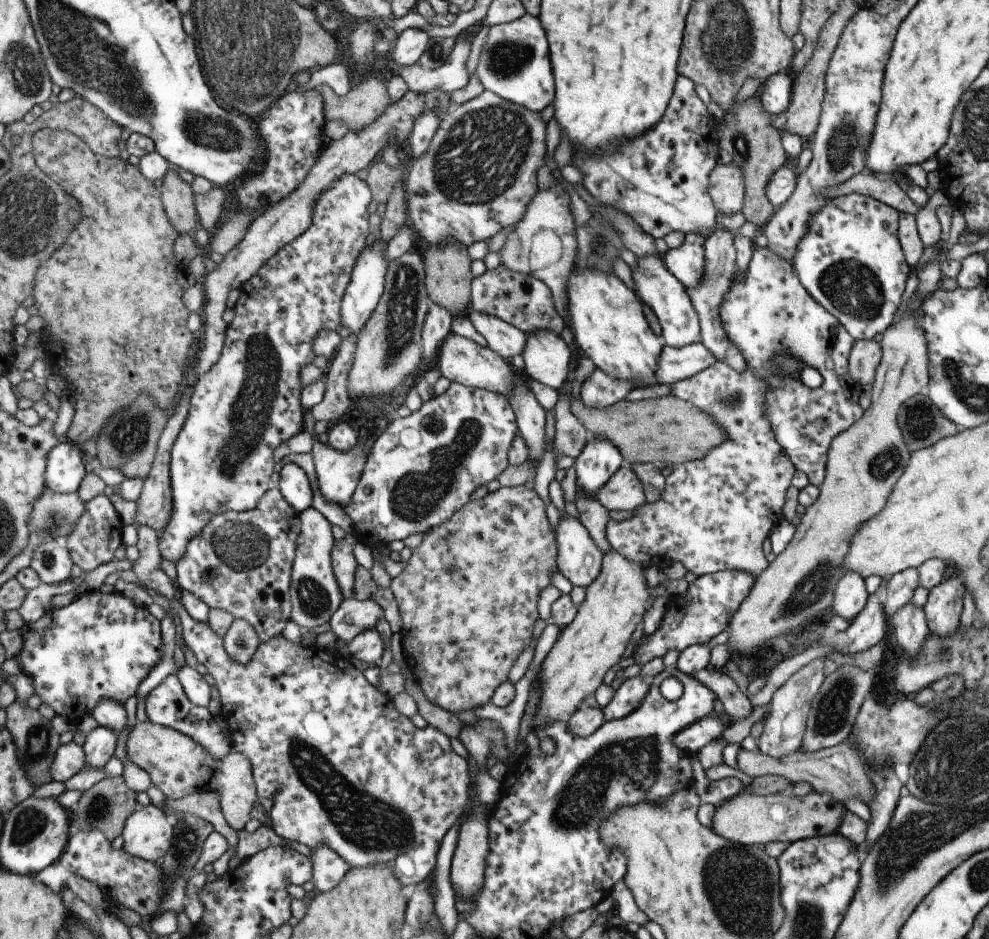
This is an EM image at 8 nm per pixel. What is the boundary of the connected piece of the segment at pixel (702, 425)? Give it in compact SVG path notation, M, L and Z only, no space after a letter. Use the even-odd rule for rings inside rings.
M572 394L568 401L570 411L586 428L588 437L607 439L621 453L625 465L634 462L678 465L696 461L724 441L724 430L711 415L671 394L636 401L621 400L602 409L587 408Z

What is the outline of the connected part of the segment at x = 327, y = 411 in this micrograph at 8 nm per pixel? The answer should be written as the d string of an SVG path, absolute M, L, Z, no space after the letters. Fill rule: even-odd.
M349 333L346 337L341 337L336 352L329 359L324 373L324 395L319 404L310 408L315 423L335 423L352 407L346 392L346 380L352 365L357 335L358 333Z

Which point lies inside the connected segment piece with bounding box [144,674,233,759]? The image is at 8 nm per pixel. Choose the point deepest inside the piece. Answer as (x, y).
(166, 705)

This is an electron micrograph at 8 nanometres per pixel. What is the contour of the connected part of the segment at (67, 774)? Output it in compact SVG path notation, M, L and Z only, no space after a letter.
M69 741L60 744L55 751L55 760L50 768L50 778L53 781L65 782L74 774L81 772L84 768L83 746Z

